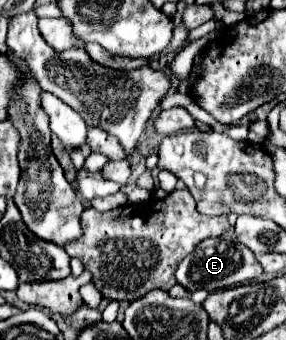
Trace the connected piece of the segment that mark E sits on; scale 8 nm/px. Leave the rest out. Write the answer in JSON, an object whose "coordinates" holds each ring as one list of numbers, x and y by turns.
{"coordinates":[[224,234,218,238,206,238,202,240,192,254,188,254,180,266,176,268,176,282,184,286,188,292,194,292,198,288,204,288,208,292,238,286,244,282,250,282,252,278,258,278,262,274,262,266,256,262,256,256,252,250,248,250,244,244,236,242,234,236]]}

